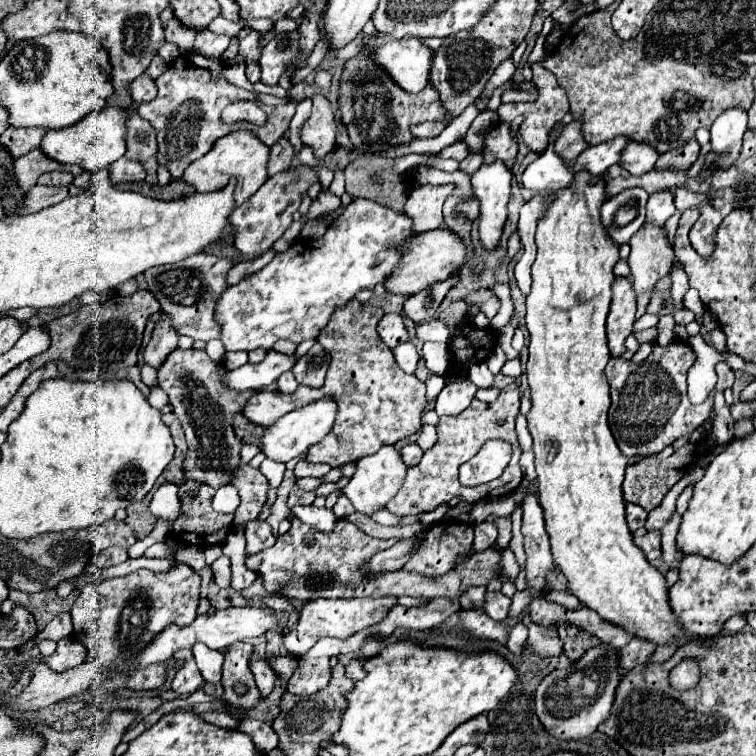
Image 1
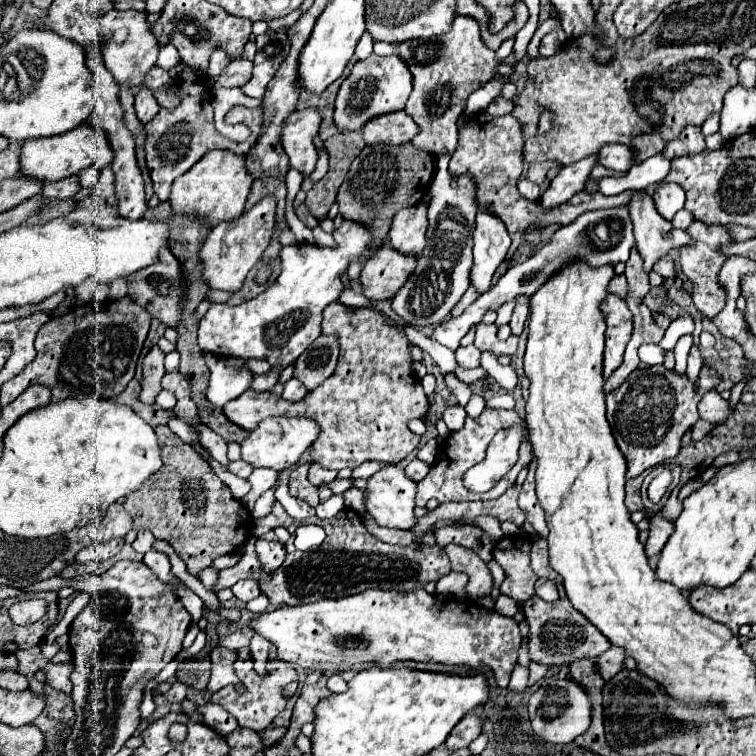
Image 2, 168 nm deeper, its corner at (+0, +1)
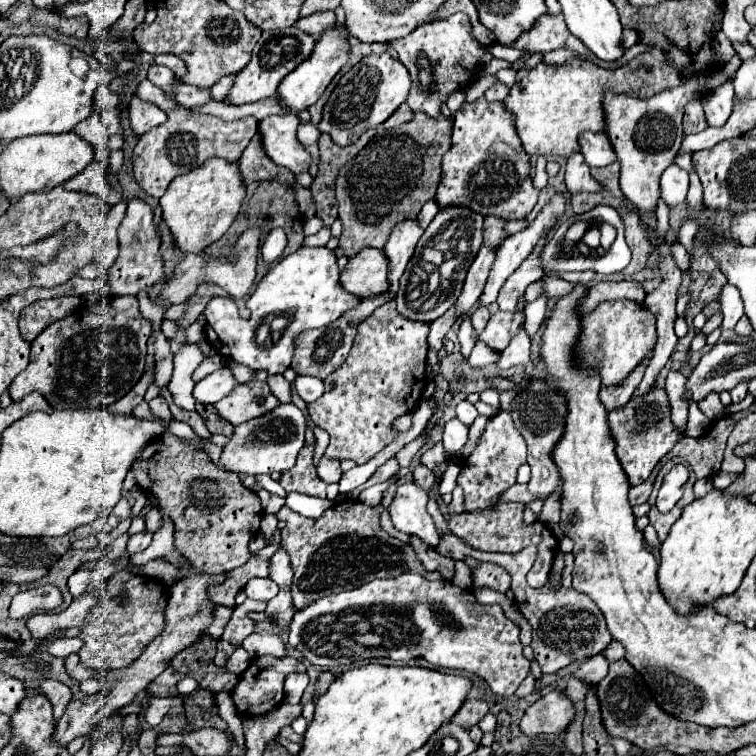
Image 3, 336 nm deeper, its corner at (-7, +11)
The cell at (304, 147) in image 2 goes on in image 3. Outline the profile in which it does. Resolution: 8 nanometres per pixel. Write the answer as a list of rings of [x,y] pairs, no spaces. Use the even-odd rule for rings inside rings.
[[[295,114],[267,116],[259,122],[259,136],[265,154],[277,164],[293,174],[309,170],[311,156],[305,152],[303,144],[297,140],[299,118]]]

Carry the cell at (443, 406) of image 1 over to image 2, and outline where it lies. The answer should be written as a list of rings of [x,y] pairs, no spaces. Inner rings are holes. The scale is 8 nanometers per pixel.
[[[448,404],[446,410],[444,410],[444,414],[442,414],[442,420],[446,422],[446,426],[448,426],[450,430],[462,428],[464,418],[466,418],[466,410],[464,410],[460,404]]]

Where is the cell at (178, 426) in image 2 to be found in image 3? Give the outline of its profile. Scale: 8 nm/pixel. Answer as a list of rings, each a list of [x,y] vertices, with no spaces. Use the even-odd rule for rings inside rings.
[[[289,492],[285,502],[293,512],[297,512],[305,518],[319,518],[327,508],[333,506],[331,500],[321,500],[321,498],[313,498],[313,496],[297,494],[297,492]]]

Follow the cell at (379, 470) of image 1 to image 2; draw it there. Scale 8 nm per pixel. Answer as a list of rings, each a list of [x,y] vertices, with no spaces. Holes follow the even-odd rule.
[[[384,464],[374,476],[368,478],[368,486],[364,488],[364,506],[366,512],[386,528],[402,528],[410,530],[416,524],[414,518],[414,494],[416,494],[416,482],[406,478],[404,470],[396,464]]]

